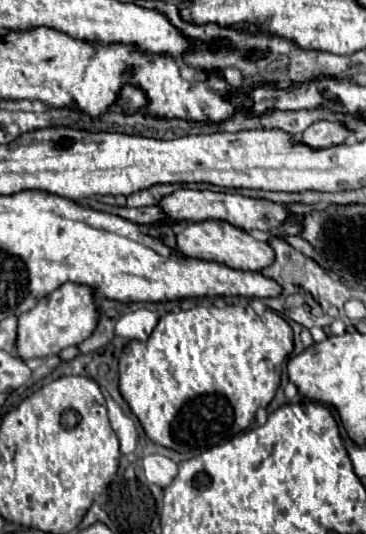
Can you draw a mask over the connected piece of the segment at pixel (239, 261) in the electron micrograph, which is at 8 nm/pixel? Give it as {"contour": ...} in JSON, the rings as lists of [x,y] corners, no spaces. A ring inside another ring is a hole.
{"contour":[[[198,221],[198,223],[188,223],[178,235],[176,235],[178,251],[184,257],[192,259],[204,259],[204,261],[216,261],[232,269],[242,269],[242,271],[262,271],[274,261],[274,251],[266,241],[258,241],[244,229],[238,229],[226,221]]]}

